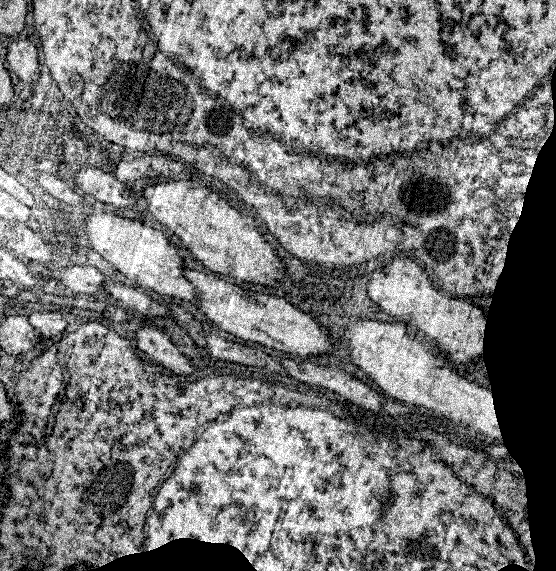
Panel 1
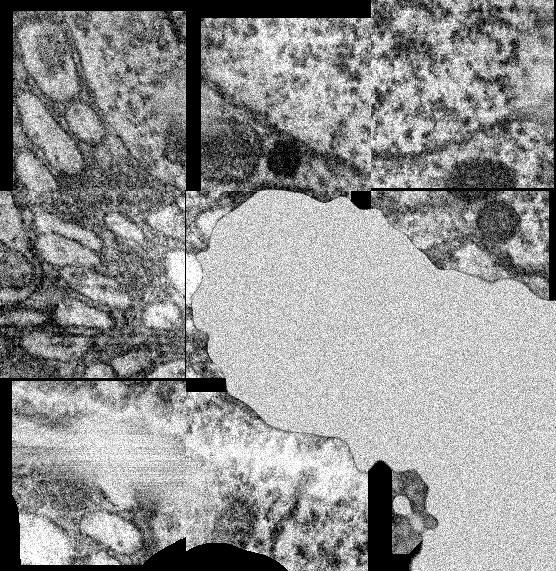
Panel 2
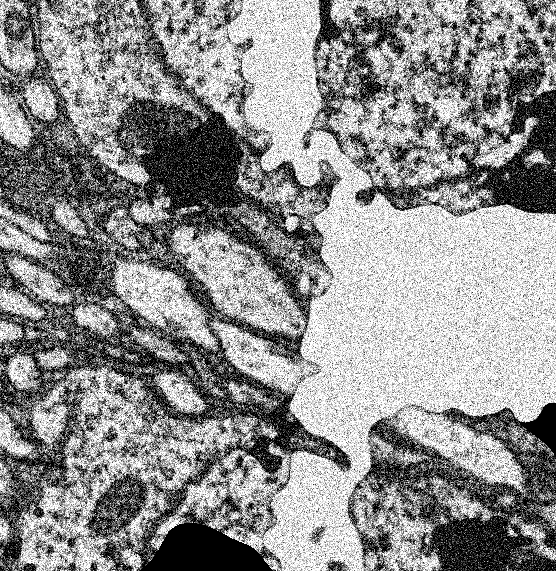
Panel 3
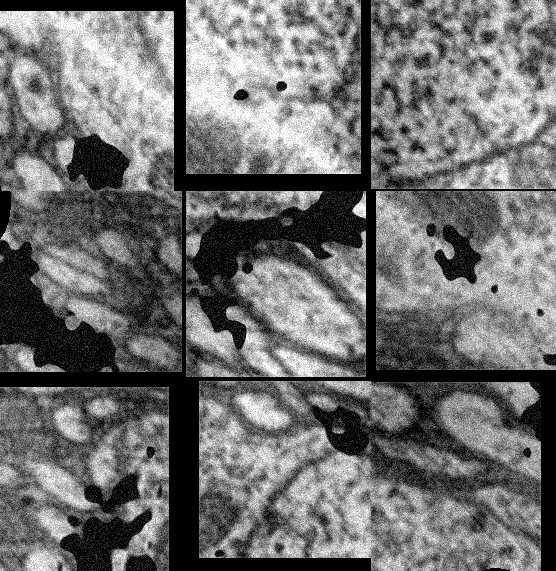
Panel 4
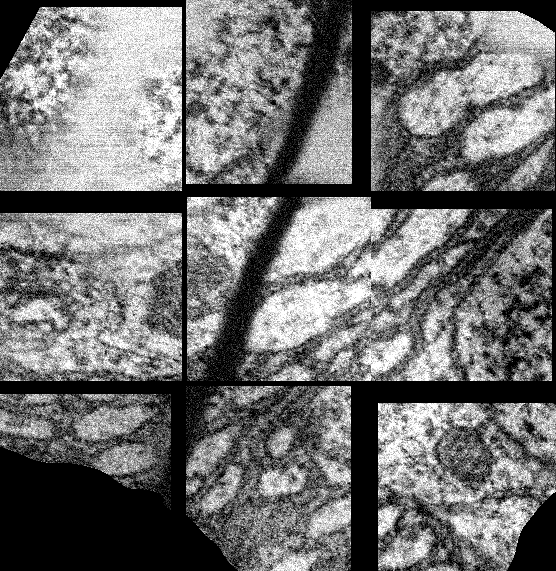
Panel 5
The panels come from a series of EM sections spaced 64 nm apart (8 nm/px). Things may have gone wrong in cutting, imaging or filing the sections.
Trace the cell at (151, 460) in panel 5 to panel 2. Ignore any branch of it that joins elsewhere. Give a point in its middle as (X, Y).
(33, 173)

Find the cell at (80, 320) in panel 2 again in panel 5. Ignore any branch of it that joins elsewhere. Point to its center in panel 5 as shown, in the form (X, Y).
(205, 458)

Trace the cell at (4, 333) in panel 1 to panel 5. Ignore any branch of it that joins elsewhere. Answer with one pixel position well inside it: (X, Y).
(274, 481)

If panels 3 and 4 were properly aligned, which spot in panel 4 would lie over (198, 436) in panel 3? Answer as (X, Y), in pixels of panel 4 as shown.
(277, 449)

